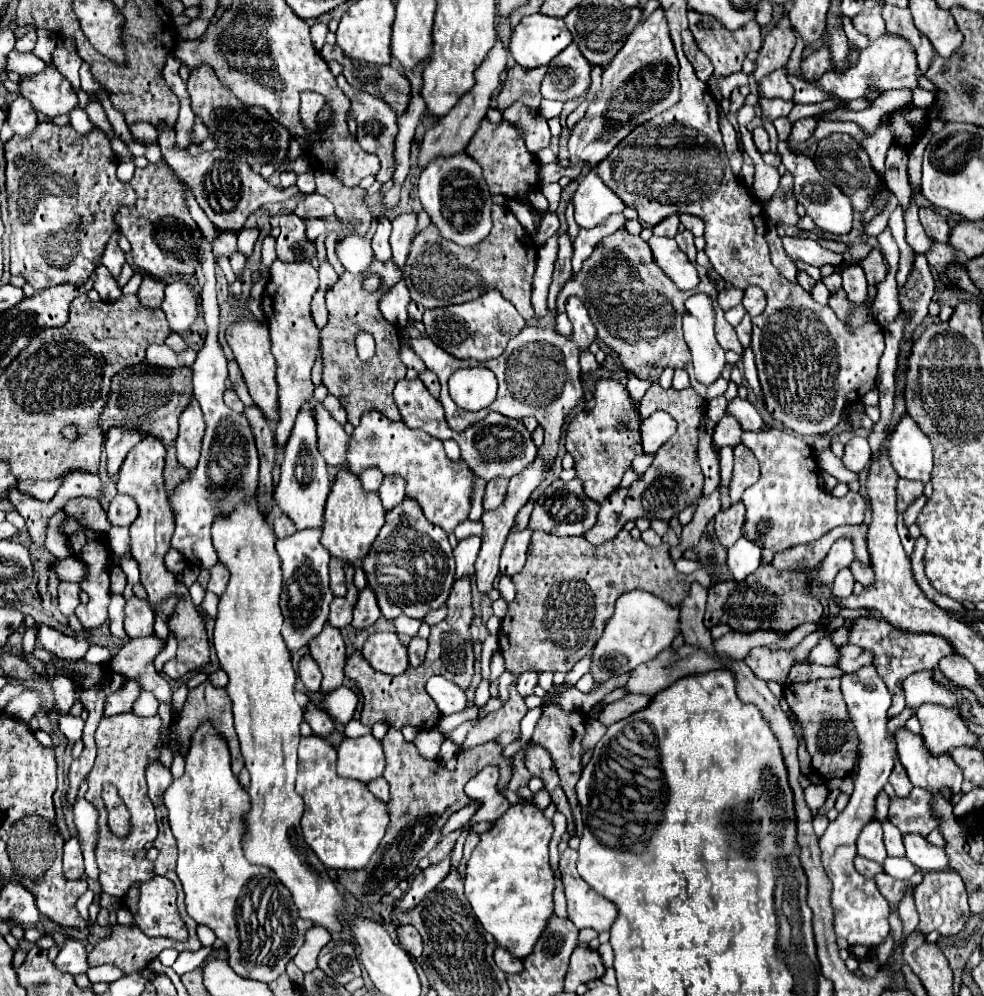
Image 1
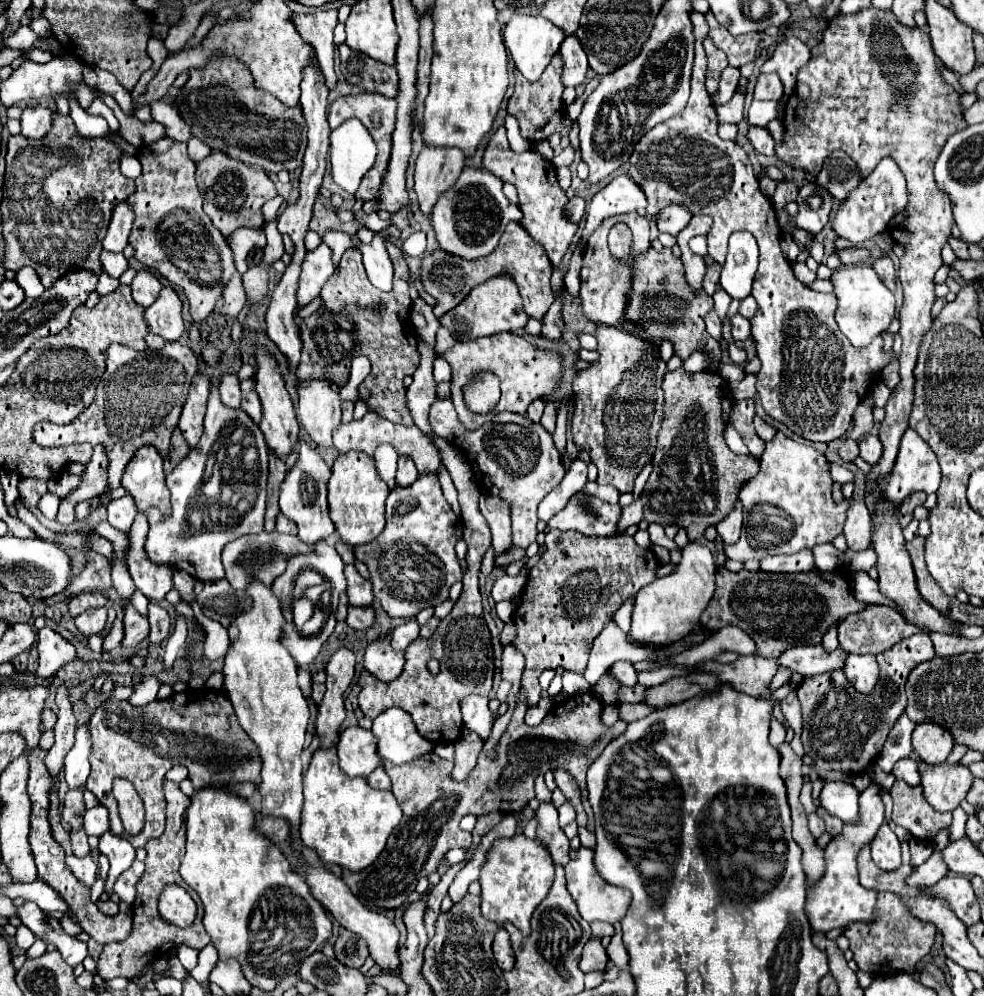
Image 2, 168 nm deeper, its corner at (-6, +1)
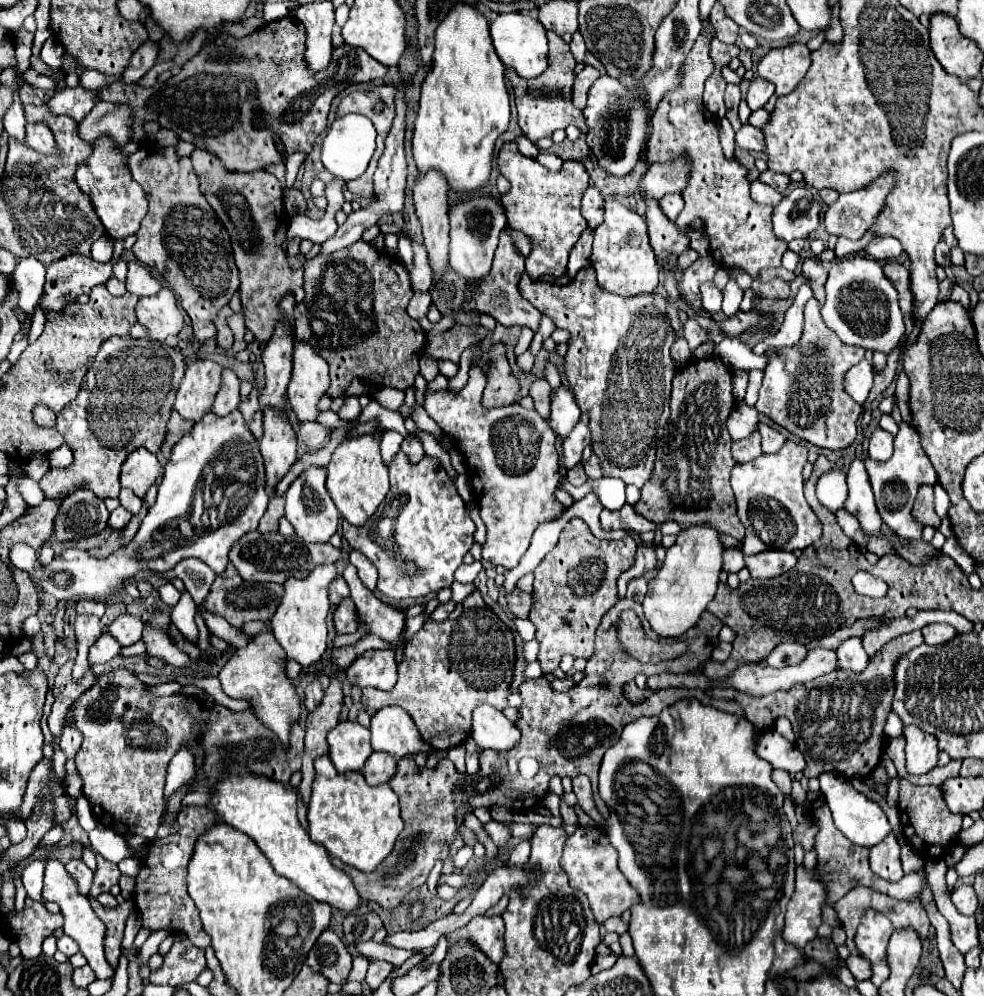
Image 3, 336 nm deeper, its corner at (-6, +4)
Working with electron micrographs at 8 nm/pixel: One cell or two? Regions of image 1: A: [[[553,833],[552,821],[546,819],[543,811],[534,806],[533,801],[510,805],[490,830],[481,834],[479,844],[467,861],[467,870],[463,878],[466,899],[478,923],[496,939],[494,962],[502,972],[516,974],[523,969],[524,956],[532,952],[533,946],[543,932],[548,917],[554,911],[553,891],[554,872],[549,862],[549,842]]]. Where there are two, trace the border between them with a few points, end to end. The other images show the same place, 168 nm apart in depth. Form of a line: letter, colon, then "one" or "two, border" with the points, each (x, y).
A: two, border (497, 946), (507, 948), (521, 959)

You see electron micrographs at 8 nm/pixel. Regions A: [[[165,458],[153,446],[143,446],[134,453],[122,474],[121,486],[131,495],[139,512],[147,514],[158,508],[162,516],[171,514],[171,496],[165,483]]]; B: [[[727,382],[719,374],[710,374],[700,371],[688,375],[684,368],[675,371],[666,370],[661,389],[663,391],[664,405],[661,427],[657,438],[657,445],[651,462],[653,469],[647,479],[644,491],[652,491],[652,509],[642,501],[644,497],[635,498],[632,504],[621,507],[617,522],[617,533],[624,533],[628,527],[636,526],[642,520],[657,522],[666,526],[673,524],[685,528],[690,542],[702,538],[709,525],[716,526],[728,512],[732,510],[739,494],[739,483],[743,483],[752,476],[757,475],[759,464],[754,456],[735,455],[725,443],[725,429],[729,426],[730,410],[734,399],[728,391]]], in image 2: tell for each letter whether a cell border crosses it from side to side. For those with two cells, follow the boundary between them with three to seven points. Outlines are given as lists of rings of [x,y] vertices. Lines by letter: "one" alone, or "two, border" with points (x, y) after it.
A: one
B: one

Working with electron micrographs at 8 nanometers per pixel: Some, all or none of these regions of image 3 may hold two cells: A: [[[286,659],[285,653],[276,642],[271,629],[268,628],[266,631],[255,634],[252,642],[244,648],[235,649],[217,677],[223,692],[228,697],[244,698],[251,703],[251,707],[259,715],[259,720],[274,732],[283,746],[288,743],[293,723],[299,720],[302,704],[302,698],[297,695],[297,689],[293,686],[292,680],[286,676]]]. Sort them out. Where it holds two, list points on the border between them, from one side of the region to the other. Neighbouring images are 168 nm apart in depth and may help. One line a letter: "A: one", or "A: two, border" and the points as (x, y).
A: one

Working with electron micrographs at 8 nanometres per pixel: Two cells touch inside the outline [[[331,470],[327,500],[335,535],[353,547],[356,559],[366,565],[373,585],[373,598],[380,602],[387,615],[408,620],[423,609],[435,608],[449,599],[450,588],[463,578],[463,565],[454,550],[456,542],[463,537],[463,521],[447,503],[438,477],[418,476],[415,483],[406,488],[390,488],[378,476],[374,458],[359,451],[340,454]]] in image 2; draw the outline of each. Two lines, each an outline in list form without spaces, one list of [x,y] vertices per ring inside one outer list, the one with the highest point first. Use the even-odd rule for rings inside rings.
[[[349,451],[337,457],[331,470],[327,500],[337,539],[353,548],[374,541],[386,528],[385,501],[391,490],[378,476],[374,458],[359,451]]]
[[[424,475],[418,476],[418,479],[415,480],[415,483],[411,483],[406,488],[393,486],[391,488],[390,493],[387,495],[385,501],[385,519],[386,519],[386,528],[382,530],[382,534],[374,541],[364,544],[364,546],[354,547],[353,551],[356,555],[356,559],[361,563],[366,565],[370,582],[373,585],[373,598],[374,600],[378,600],[382,609],[389,615],[390,617],[403,617],[404,619],[415,618],[415,616],[422,612],[423,609],[426,608],[435,608],[436,606],[440,606],[441,603],[444,603],[447,599],[449,599],[449,591],[452,586],[457,582],[462,582],[463,578],[463,565],[462,562],[459,561],[457,557],[457,553],[455,553],[456,542],[459,541],[463,537],[463,521],[461,516],[456,515],[454,511],[450,508],[449,503],[445,499],[442,494],[442,489],[440,483],[438,482],[438,477],[436,475]]]

